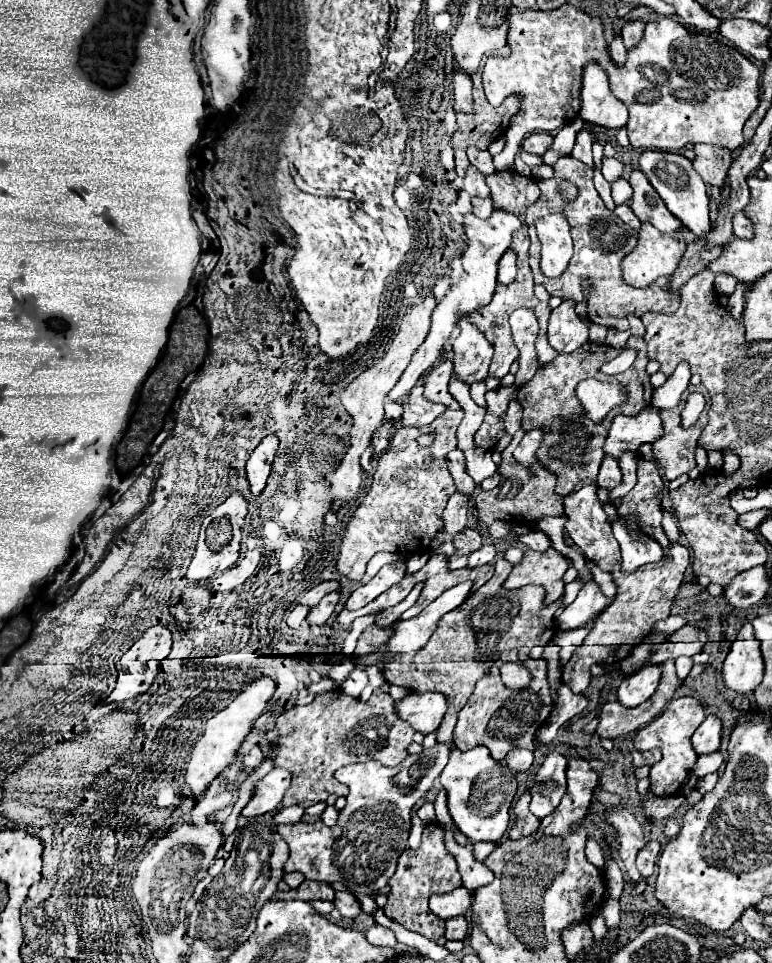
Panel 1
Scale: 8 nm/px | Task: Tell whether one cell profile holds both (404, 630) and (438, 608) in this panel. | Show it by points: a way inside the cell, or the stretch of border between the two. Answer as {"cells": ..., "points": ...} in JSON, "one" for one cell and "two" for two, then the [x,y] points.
{"cells":"one","points":[[421,622]]}

